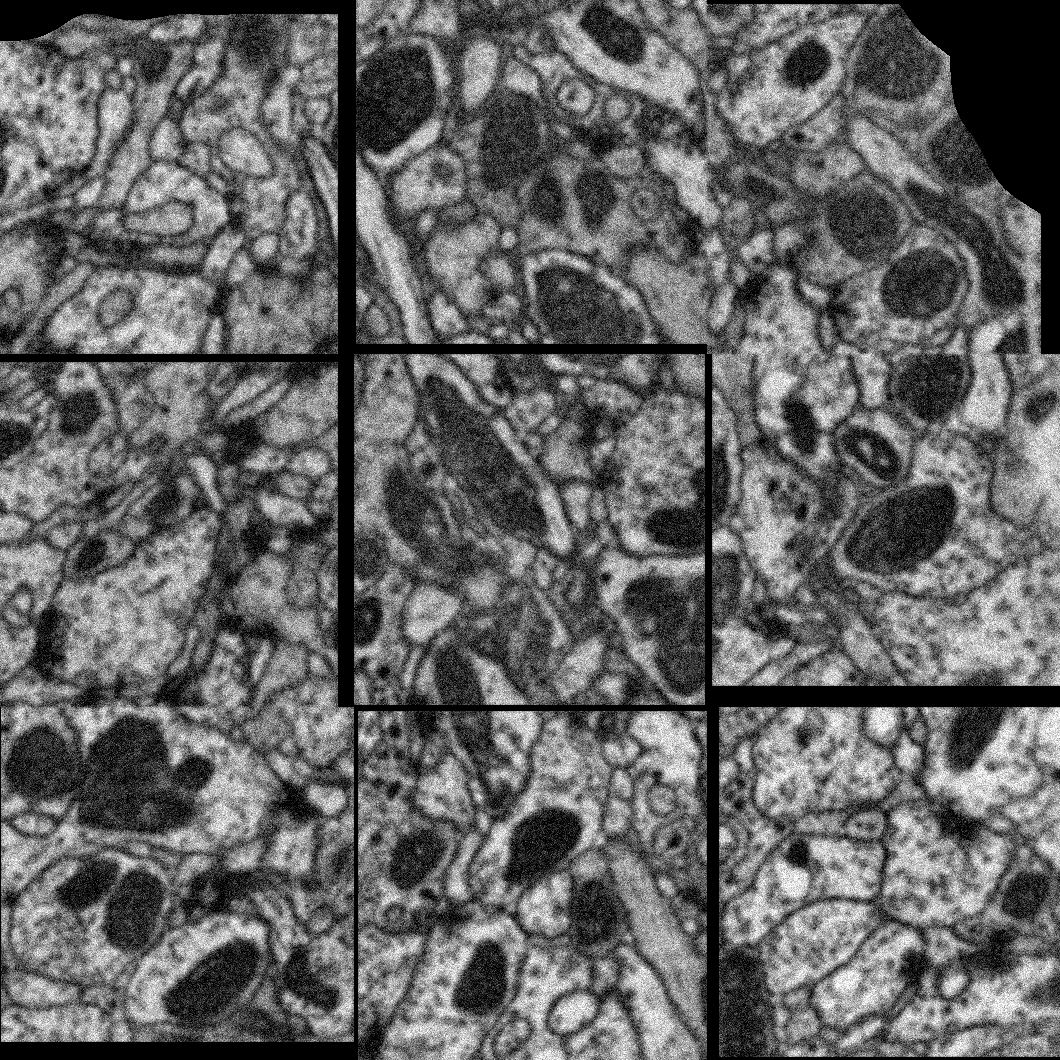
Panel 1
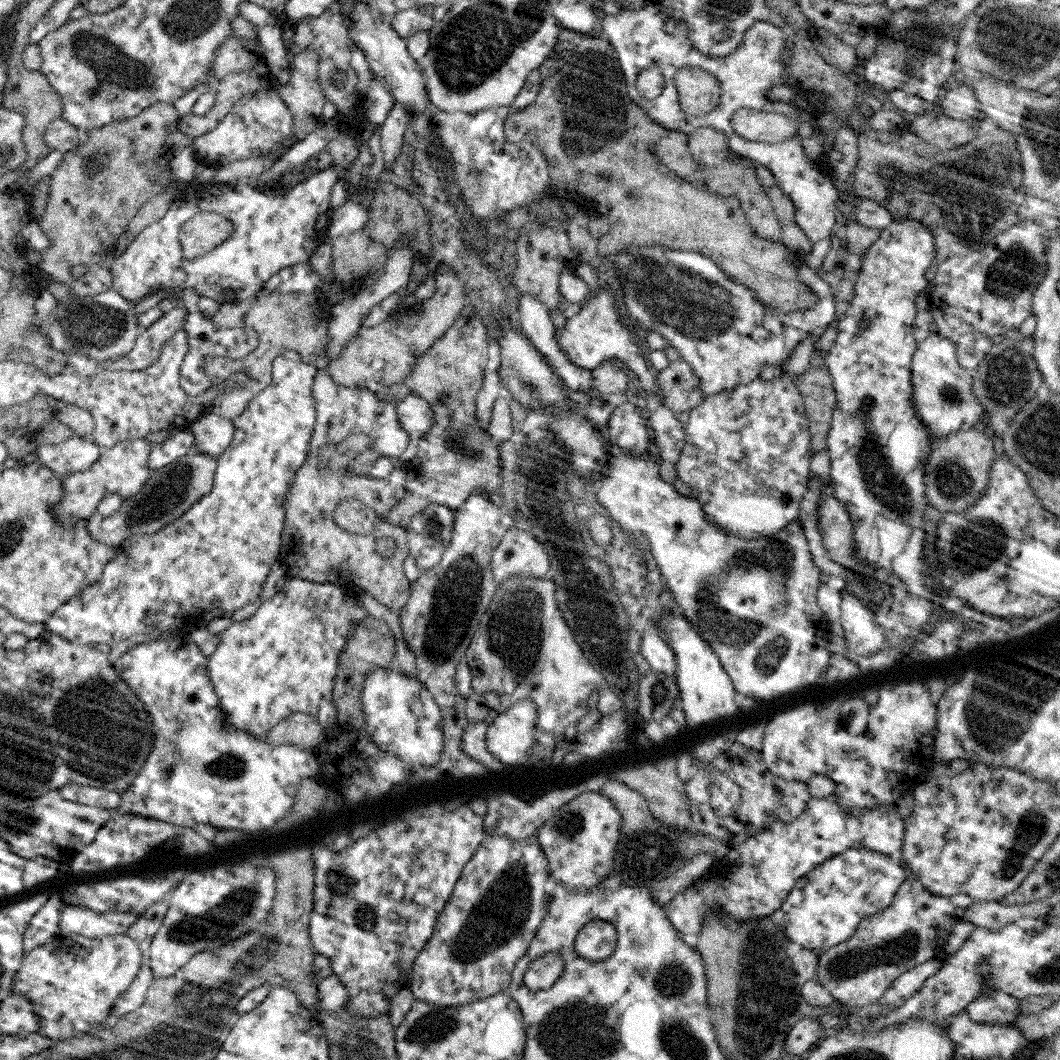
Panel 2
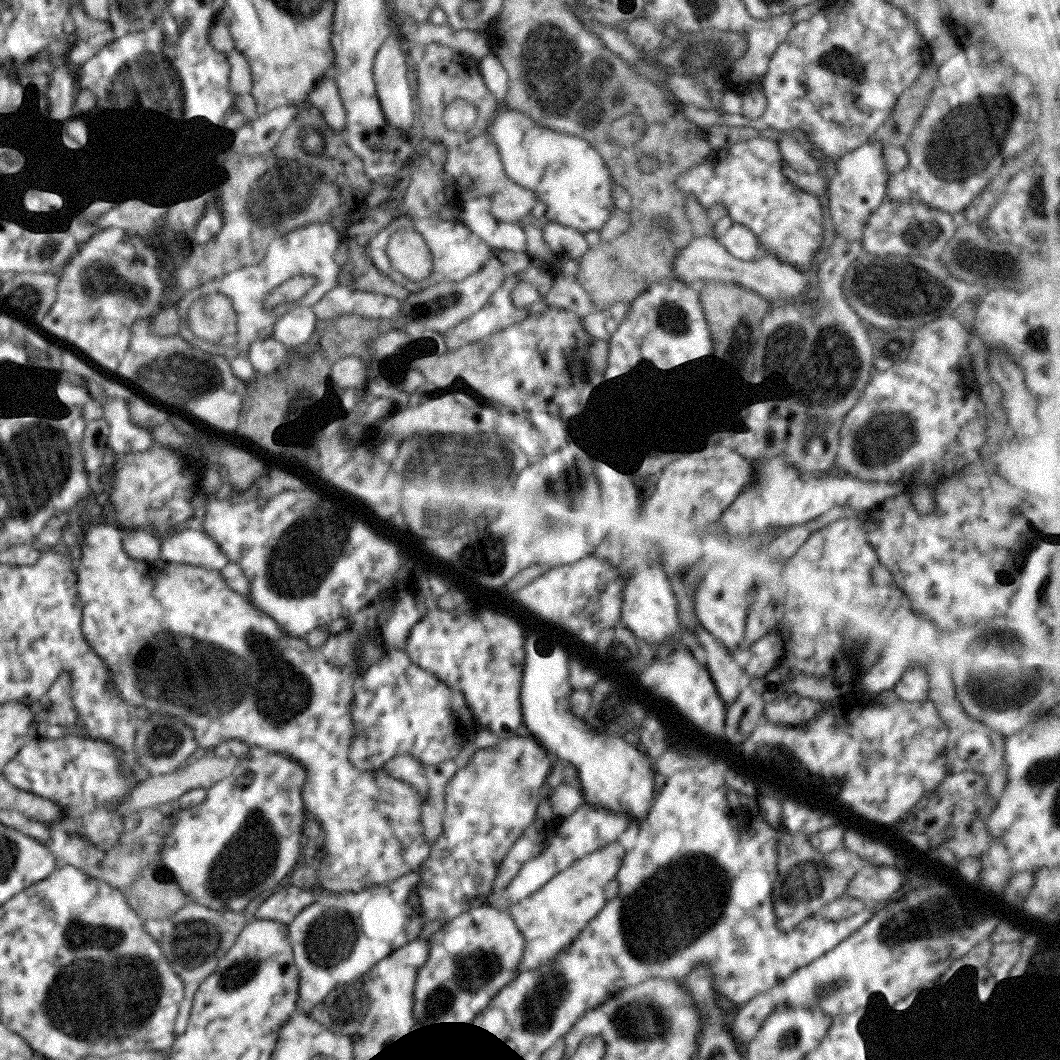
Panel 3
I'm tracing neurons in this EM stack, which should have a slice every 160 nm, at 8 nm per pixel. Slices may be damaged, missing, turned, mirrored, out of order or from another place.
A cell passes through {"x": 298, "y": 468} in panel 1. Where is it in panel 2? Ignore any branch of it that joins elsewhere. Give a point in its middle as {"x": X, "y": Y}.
{"x": 413, "y": 414}

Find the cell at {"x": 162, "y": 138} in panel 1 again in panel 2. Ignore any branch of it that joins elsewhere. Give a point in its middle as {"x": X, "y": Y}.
{"x": 234, "y": 54}

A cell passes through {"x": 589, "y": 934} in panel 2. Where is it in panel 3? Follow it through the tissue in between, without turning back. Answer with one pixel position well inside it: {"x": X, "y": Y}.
{"x": 549, "y": 920}

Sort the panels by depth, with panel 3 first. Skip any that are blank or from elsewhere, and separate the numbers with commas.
3, 1, 2

